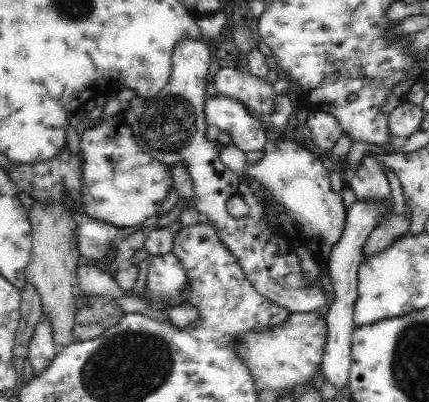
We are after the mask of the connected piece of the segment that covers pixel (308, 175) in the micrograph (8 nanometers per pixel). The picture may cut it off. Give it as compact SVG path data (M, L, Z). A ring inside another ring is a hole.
M285 140L277 145L267 142L262 159L255 163L247 162L246 154L231 145L220 148L219 158L226 168L233 170L238 176L246 176L261 183L272 197L283 205L285 211L302 225L304 232L299 238L314 253L320 264L322 280L328 284L326 273L329 253L341 237L346 223L346 213L341 194L331 190L331 173L323 166L322 158L303 146Z

